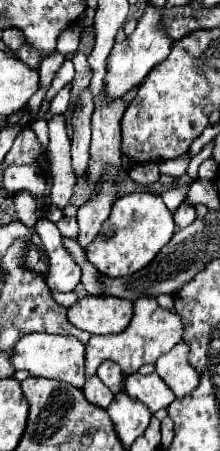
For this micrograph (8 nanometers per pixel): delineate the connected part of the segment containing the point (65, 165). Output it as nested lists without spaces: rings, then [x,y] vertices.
[[[55,114],[49,120],[48,159],[53,176],[50,198],[52,204],[64,208],[74,193],[77,182],[71,159],[71,140],[67,136],[63,114]]]

